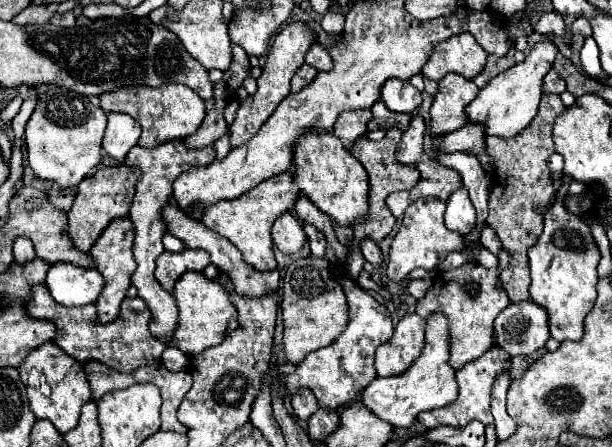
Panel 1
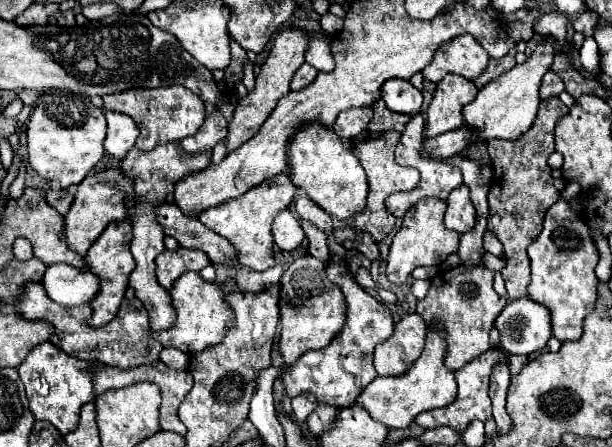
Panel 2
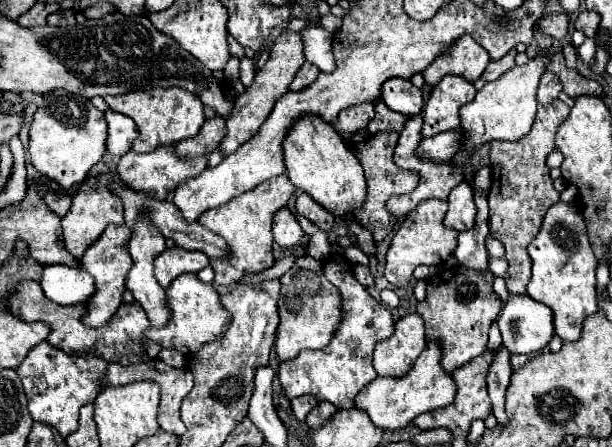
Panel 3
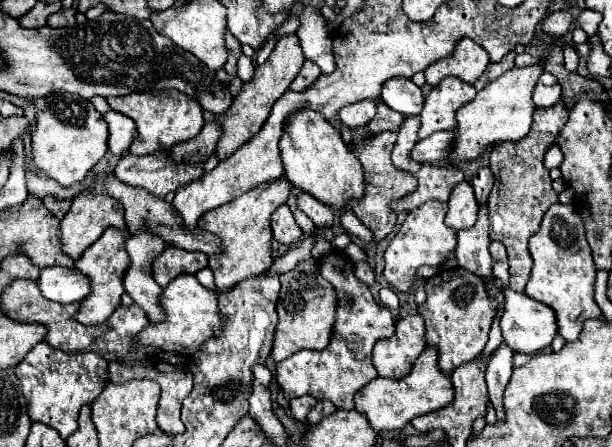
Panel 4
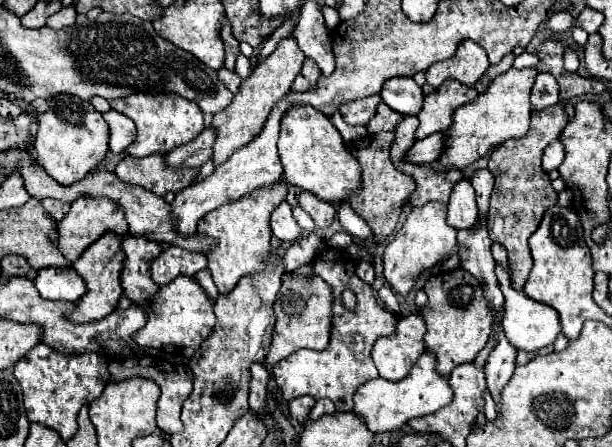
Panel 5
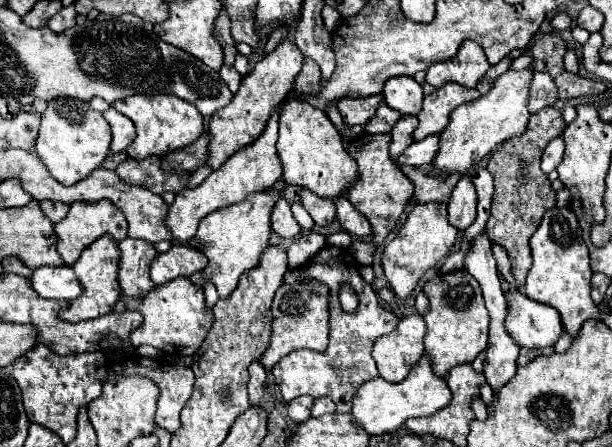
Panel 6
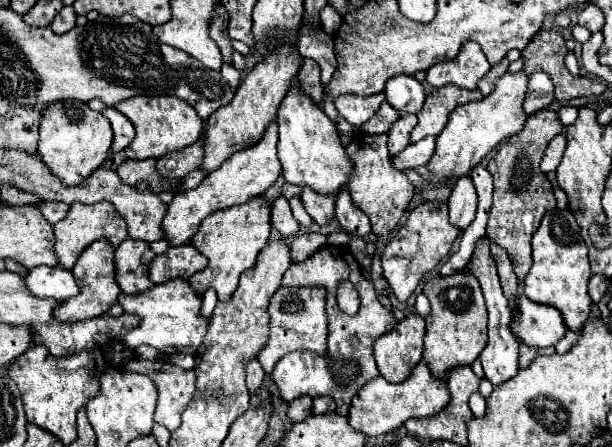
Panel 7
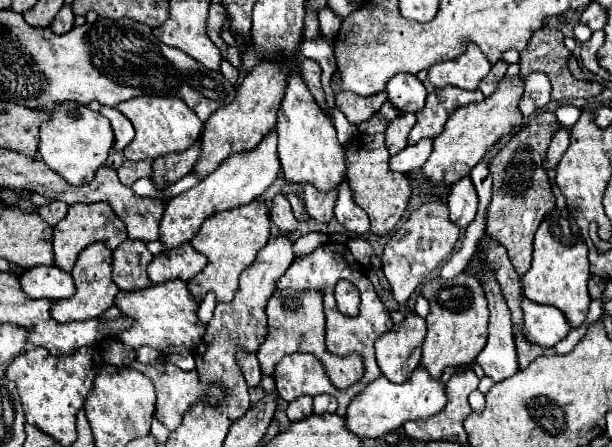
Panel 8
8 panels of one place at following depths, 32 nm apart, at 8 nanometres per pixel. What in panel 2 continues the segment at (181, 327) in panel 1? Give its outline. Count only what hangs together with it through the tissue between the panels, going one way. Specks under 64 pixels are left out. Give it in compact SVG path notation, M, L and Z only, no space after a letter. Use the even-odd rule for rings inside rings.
M196 272L180 276L170 290L170 298L176 310L174 324L162 332L150 332L150 336L164 348L178 348L184 354L196 354L208 344L220 342L224 338L226 326L232 328L232 312L228 312L228 306L224 304L222 290L212 282L204 282Z

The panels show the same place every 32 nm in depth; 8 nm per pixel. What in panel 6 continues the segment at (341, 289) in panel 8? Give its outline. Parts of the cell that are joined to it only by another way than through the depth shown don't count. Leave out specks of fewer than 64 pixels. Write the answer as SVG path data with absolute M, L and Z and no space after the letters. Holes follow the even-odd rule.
M342 284L338 298L340 298L340 306L342 306L344 312L348 312L348 314L356 312L358 298L356 298L356 292L354 292L354 288L350 284Z

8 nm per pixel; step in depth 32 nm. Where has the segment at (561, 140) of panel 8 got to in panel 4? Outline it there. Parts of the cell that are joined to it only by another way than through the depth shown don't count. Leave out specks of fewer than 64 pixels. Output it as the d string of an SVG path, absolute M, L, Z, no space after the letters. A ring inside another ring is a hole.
M552 144L552 146L548 148L548 152L544 154L544 166L546 166L548 170L558 168L558 166L562 164L562 160L564 160L564 156L562 156L562 150L560 150L558 144Z

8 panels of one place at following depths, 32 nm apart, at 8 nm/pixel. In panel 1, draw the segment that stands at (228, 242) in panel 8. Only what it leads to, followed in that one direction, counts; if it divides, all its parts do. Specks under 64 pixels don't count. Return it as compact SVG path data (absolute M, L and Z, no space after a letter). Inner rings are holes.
M288 170L280 176L274 176L272 180L264 180L264 184L258 184L240 198L224 200L220 204L214 204L212 208L206 208L200 220L206 224L206 228L228 238L242 252L244 262L250 264L254 270L260 272L272 270L276 266L276 260L274 260L274 244L272 244L270 228L282 212L292 208L296 196L298 196L298 186L292 180L292 170Z

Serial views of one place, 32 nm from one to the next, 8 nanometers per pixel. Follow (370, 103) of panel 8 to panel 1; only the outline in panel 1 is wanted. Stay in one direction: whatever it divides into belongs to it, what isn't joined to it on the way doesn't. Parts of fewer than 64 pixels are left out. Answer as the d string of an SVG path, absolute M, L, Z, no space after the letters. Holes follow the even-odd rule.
M348 110L342 112L334 124L334 134L344 140L346 144L352 144L358 136L366 132L366 124L372 120L370 110Z

